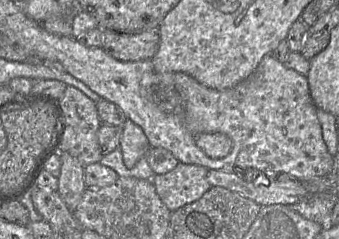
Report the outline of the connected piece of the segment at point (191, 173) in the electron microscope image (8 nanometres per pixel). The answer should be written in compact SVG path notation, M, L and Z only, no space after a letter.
M179 162L171 171L154 175L152 182L161 201L173 212L198 200L212 187L207 179L208 170Z

